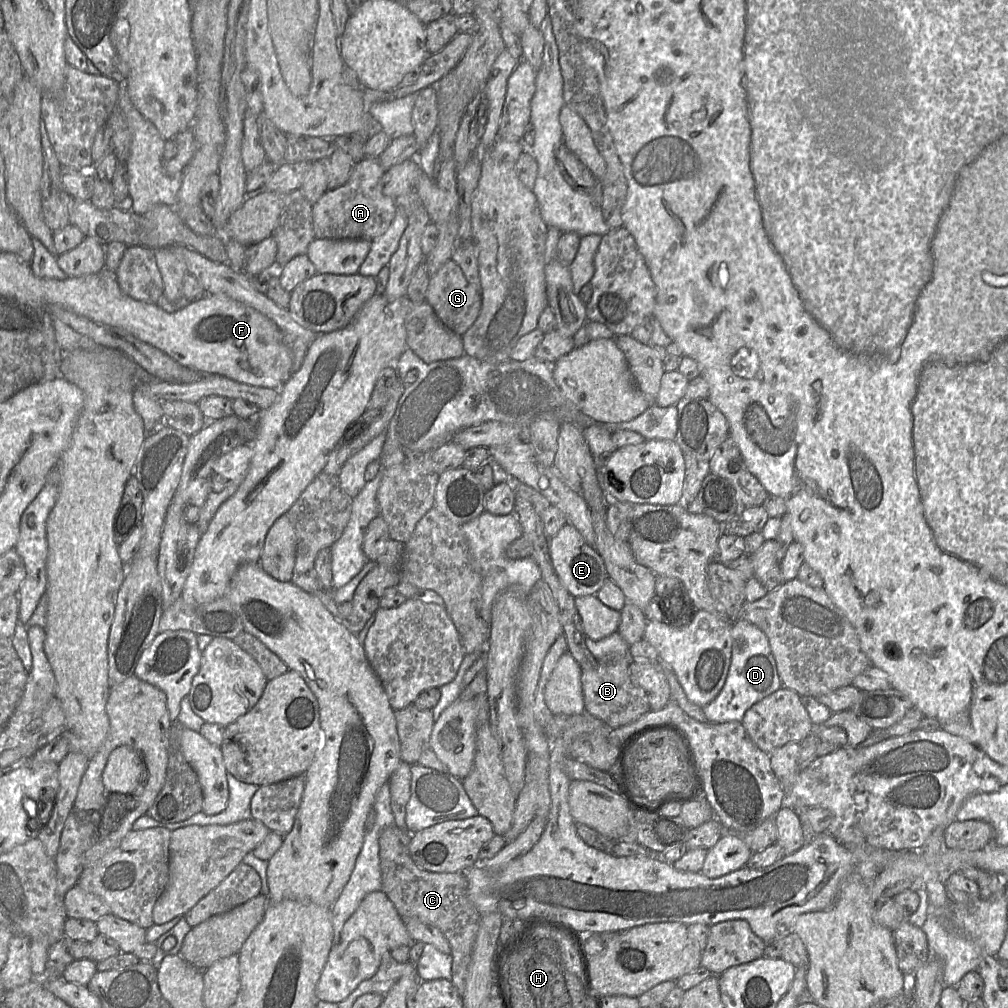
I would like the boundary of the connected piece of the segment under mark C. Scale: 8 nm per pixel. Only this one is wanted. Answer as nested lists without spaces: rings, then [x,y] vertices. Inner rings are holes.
[[[396,824],[383,829],[379,836],[382,891],[402,918],[417,917],[437,927],[451,947],[452,979],[463,999],[468,969],[476,941],[480,913],[468,897],[468,881],[464,873],[436,873],[424,870],[412,860],[409,844],[412,834]]]

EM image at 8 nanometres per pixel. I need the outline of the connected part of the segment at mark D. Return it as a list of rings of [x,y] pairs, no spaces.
[[[739,619],[731,629],[731,662],[719,694],[702,707],[709,723],[742,722],[745,712],[755,703],[782,687],[776,661],[767,636],[756,625]]]

